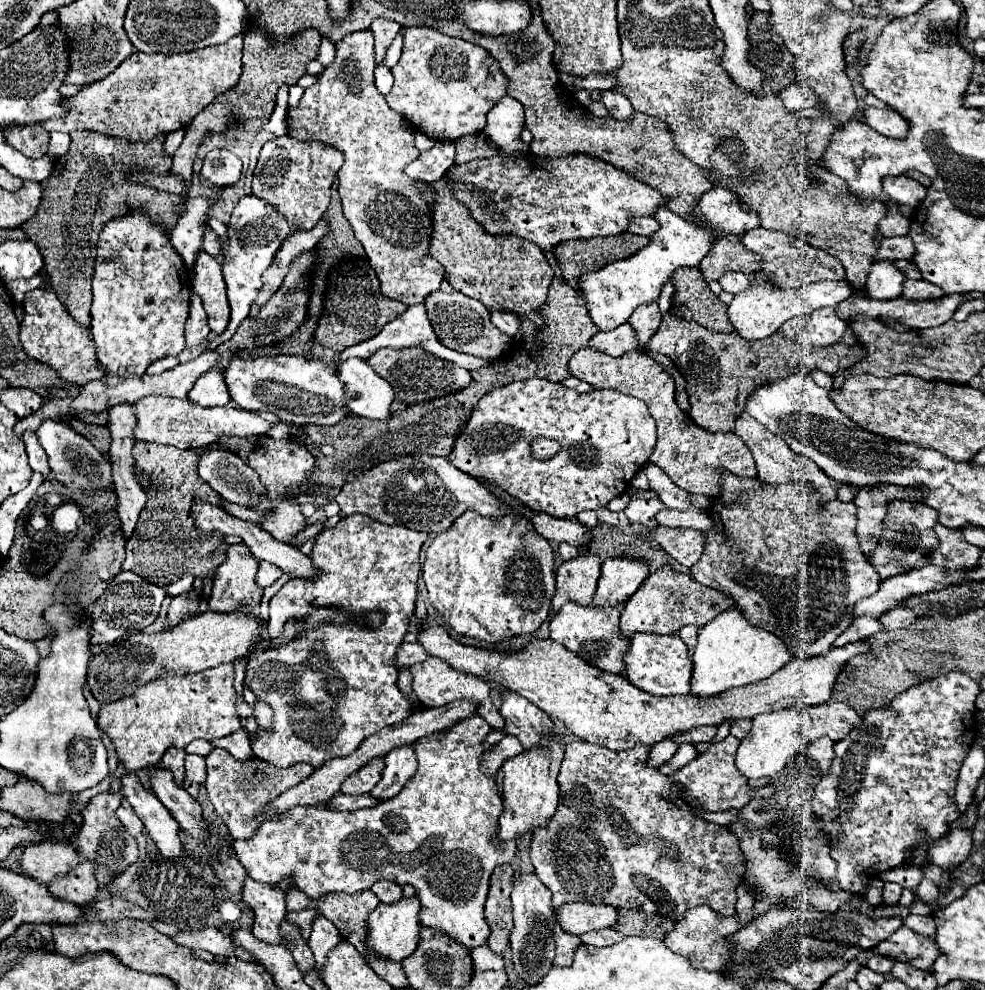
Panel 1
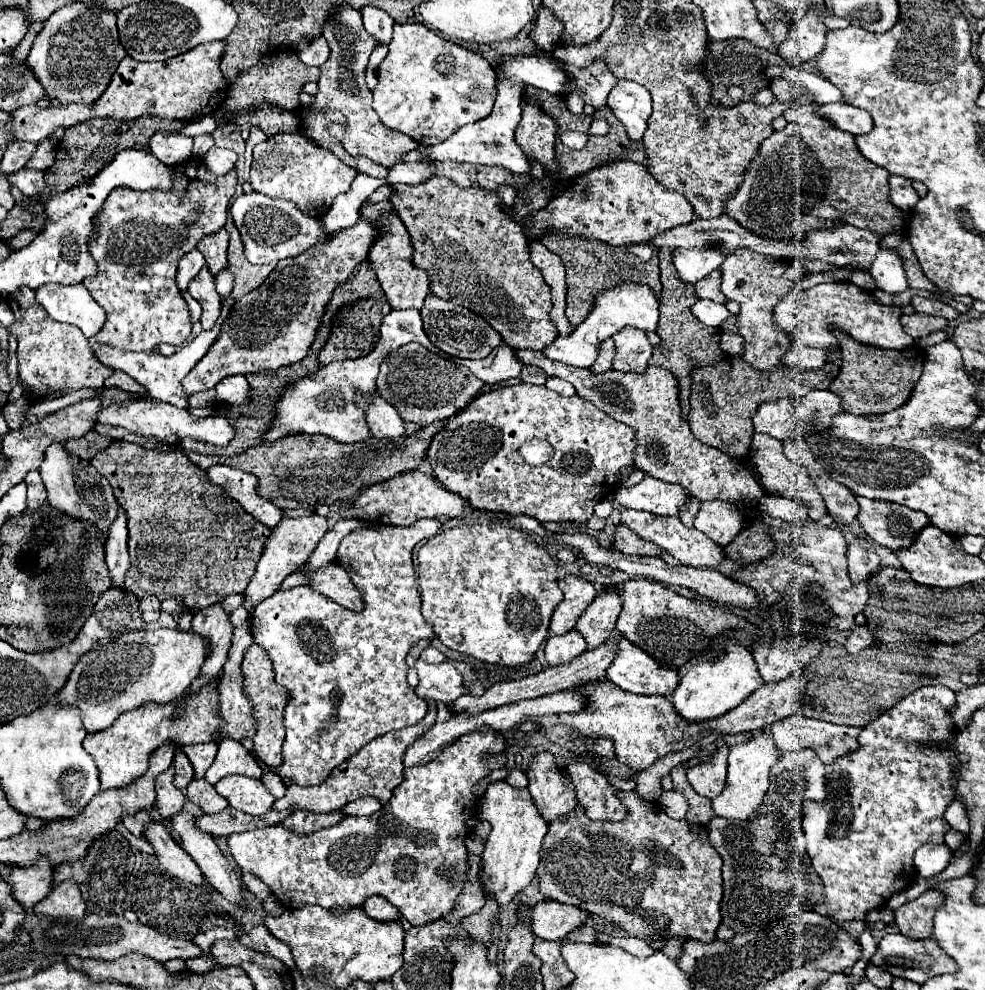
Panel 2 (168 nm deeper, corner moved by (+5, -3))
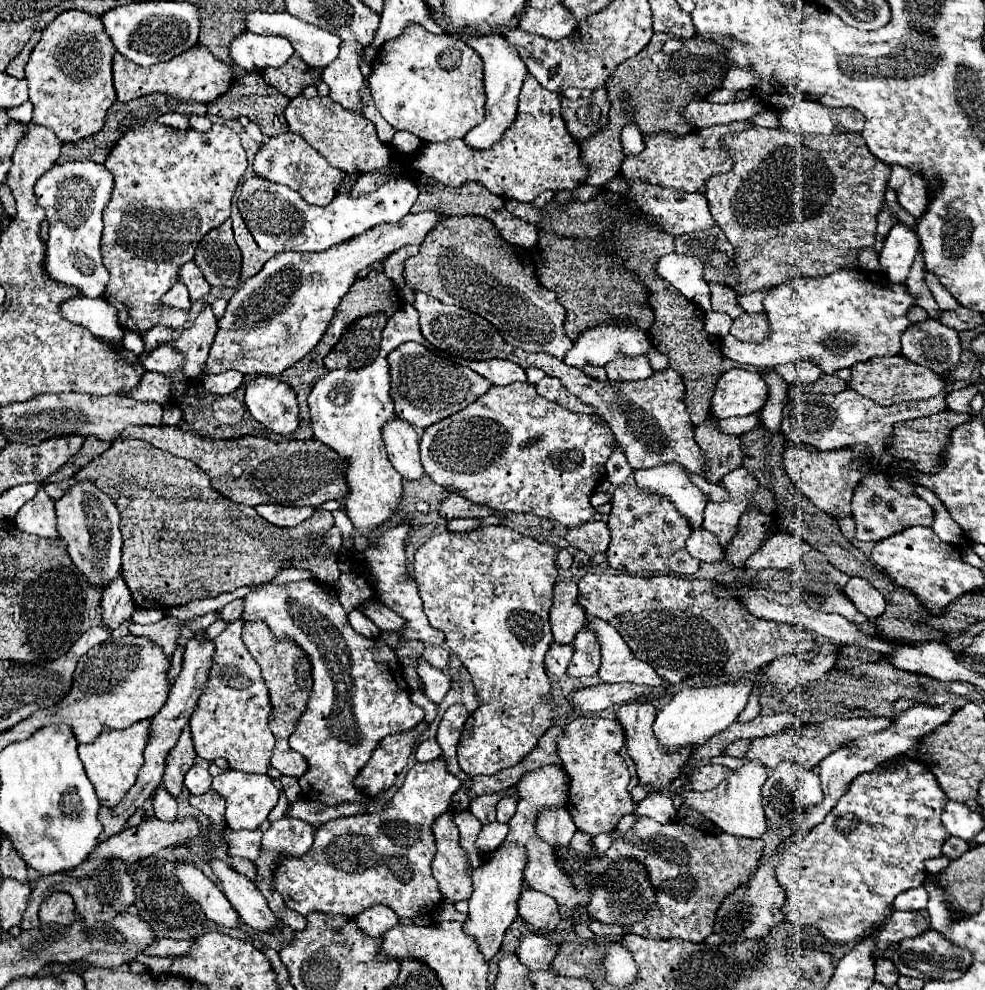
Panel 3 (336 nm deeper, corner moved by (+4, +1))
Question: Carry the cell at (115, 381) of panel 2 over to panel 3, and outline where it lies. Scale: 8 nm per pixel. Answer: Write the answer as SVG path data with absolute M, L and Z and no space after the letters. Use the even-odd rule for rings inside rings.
M148 372L140 378L136 388L126 392L126 396L130 394L136 400L150 400L150 402L166 404L168 402L168 390L170 390L170 386L168 386L168 380L164 376Z

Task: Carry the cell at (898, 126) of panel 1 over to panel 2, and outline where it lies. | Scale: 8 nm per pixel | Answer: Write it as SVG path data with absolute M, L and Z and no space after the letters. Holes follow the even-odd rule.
M835 102L835 104L823 104L817 110L825 120L829 120L835 128L845 130L849 134L867 134L873 128L873 120L869 112L855 108L851 104Z

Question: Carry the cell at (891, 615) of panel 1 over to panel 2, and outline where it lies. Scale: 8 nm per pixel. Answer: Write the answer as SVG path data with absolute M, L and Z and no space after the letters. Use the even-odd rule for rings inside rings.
M855 626L845 640L845 650L847 650L847 654L857 654L857 652L869 648L871 642L873 642L871 630L867 626Z

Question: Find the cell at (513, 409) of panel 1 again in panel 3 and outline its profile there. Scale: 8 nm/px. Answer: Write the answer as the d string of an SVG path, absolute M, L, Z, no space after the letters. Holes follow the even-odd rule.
M512 382L510 386L492 386L464 410L426 428L420 454L426 474L436 484L474 504L490 504L490 508L504 512L530 512L566 528L576 528L590 522L596 512L590 498L606 478L606 460L616 446L614 442L614 432L594 414L572 412L540 396L534 384Z

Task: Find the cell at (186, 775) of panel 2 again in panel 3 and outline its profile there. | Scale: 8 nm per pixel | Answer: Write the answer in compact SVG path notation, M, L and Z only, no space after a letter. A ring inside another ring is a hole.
M186 726L182 730L182 736L176 744L176 748L170 752L170 756L166 758L166 772L164 772L164 780L162 784L168 788L168 792L172 792L174 796L180 794L182 790L182 782L184 782L184 774L190 770L190 766L194 764L194 748L192 748L192 740L190 740L190 728Z

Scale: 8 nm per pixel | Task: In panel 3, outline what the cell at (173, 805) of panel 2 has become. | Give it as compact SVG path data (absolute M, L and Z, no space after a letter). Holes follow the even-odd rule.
M160 786L156 792L154 792L154 816L160 818L160 820L174 820L176 814L178 814L178 802L176 798L164 788Z

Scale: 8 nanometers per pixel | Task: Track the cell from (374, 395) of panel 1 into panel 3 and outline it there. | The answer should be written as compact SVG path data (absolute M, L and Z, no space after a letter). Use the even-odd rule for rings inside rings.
M388 420L382 426L382 440L388 450L390 464L408 480L416 480L424 474L418 452L418 434L406 420Z

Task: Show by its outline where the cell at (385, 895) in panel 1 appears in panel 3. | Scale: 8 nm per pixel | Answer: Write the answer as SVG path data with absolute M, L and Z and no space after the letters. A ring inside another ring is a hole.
M374 904L374 906L370 906L368 910L364 910L362 914L358 914L358 916L356 916L356 922L358 922L358 926L360 926L368 936L378 938L378 936L382 936L384 932L388 932L390 928L394 928L394 926L400 922L400 918L398 918L396 912L390 910L388 906L384 906L384 904Z

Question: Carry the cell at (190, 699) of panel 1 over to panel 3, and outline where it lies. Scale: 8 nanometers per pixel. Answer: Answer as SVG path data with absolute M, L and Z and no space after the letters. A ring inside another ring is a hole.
M142 720L124 730L106 730L90 744L78 744L80 760L84 762L86 774L94 784L94 790L102 804L116 806L126 796L126 792L136 784L138 770L144 764L142 752L148 742L148 732L150 732L150 720Z

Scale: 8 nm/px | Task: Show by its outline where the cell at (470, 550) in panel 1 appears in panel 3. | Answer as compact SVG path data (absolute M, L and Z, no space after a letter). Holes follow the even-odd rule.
M498 524L498 526L480 526L476 530L470 530L470 532L444 530L440 534L430 536L414 554L414 578L416 578L418 588L420 588L420 598L424 602L424 612L428 616L428 622L434 628L438 628L438 630L442 630L446 634L448 648L468 668L468 672L472 676L472 682L474 682L474 688L476 688L476 694L482 700L482 704L472 714L472 718L474 718L474 736L470 740L464 740L462 744L458 744L460 768L470 776L496 774L502 768L510 768L510 766L518 764L536 746L540 736L548 730L548 726L552 726L552 722L556 718L556 704L550 698L550 680L548 680L548 674L544 670L544 654L548 652L550 642L552 642L552 630L550 630L548 614L550 614L550 608L552 608L552 596L554 596L552 590L554 590L554 584L556 584L556 576L558 576L556 552L554 552L554 548L550 544L542 544L542 542L538 542L538 540L534 540L530 536L524 536L524 534L520 534L520 532L516 532L516 530L508 528L508 526L502 526L502 524Z

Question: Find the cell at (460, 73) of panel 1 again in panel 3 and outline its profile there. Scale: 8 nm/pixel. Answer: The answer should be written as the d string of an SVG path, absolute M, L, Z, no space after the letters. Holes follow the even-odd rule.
M408 24L406 30L398 38L388 40L380 50L376 60L372 62L372 74L368 78L368 86L376 108L382 118L394 130L408 130L416 134L424 142L442 142L452 138L464 138L470 128L484 120L484 62L474 48L470 48L464 40L456 36L438 36L426 32L424 26Z

